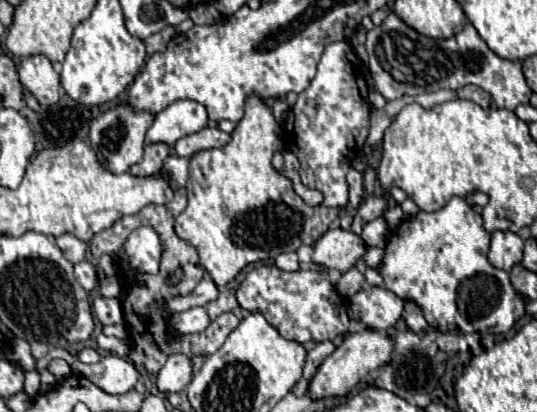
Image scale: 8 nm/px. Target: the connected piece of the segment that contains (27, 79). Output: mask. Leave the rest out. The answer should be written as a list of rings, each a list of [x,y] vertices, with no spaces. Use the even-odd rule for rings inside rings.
[[[44,55],[22,59],[18,67],[18,79],[26,91],[30,91],[42,107],[58,103],[60,97],[60,75]]]

